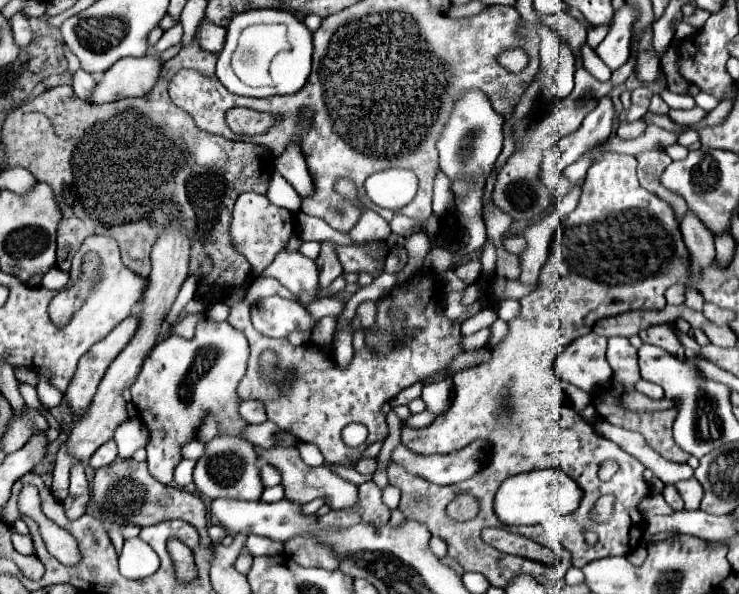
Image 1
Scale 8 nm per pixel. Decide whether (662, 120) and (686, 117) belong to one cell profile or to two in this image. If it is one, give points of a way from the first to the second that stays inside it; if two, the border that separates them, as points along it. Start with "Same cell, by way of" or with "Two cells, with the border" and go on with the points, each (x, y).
Two cells, with the border (668, 115), (672, 119), (672, 122), (675, 122), (679, 125), (683, 125), (684, 128)

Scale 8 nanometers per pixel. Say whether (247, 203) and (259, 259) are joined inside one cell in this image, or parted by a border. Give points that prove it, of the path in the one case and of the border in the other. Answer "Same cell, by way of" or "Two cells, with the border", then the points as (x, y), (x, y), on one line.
Same cell, by way of (257, 258)

